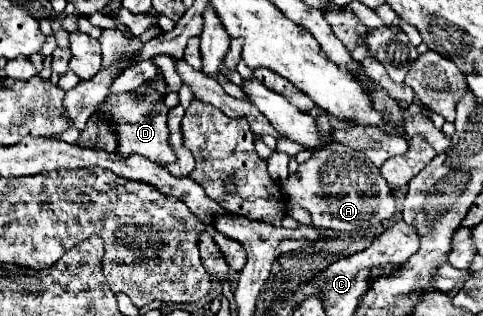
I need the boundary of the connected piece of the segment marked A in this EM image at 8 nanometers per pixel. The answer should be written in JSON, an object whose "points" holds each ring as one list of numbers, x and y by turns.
{"points":[[334,142,330,148,316,150,310,160,300,164,300,170,284,182,288,200,300,204,312,214,312,226,320,230,334,230,340,234,354,234,394,216,394,194,382,180,380,170,344,144]]}

